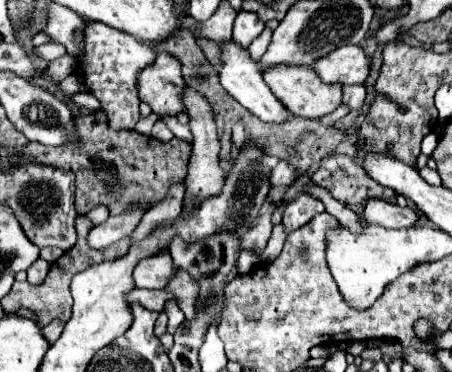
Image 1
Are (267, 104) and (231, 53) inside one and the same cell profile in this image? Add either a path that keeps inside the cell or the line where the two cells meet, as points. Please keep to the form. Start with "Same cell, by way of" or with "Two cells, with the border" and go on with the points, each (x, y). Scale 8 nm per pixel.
Same cell, by way of (267, 103), (243, 85)

